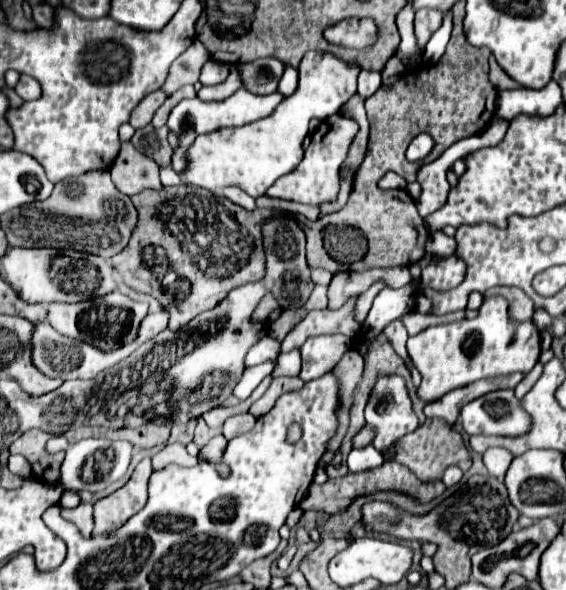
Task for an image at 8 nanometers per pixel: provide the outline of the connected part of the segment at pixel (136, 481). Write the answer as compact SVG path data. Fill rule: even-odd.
M146 457L136 465L130 481L124 487L94 503L94 533L104 533L122 521L128 521L146 505L150 475L152 463L150 457Z

